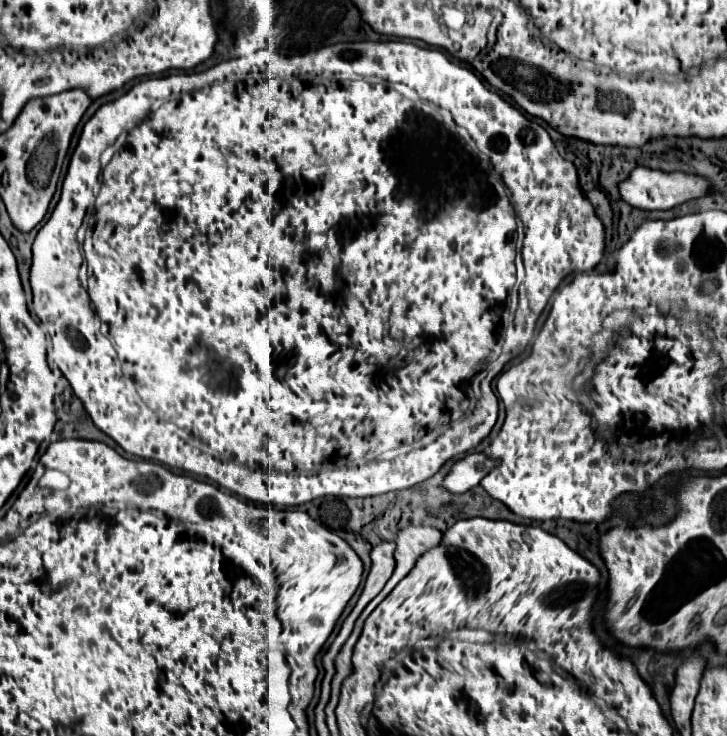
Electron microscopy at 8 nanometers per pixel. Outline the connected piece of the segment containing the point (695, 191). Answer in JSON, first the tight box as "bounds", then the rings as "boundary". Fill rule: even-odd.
{"bounds":[618,167,708,211],"boundary":[[[636,167],[630,171],[630,175],[618,183],[618,191],[626,203],[632,207],[652,211],[652,209],[672,209],[676,205],[682,205],[684,201],[702,197],[704,191],[708,191],[708,183],[704,179],[698,179],[696,175],[686,173],[666,173],[666,171],[654,171],[648,167]]]}

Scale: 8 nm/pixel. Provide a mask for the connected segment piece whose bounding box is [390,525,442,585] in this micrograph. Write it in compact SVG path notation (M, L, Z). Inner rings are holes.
M410 525L406 529L400 529L398 531L398 537L396 537L396 551L394 551L394 559L396 559L396 569L390 577L392 585L396 585L402 577L406 577L410 573L410 569L414 567L416 559L436 547L442 539L442 533L434 527L424 527L424 525Z

